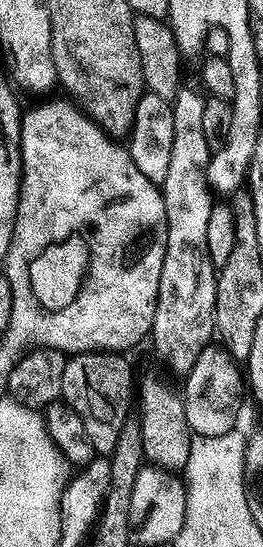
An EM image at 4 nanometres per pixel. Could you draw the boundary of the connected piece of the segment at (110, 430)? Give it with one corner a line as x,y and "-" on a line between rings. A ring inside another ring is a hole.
81,352
72,355
61,378
61,400
74,410
92,443
94,455
110,457
121,438
121,430
129,418
127,407
133,404
133,376
126,355
117,352

